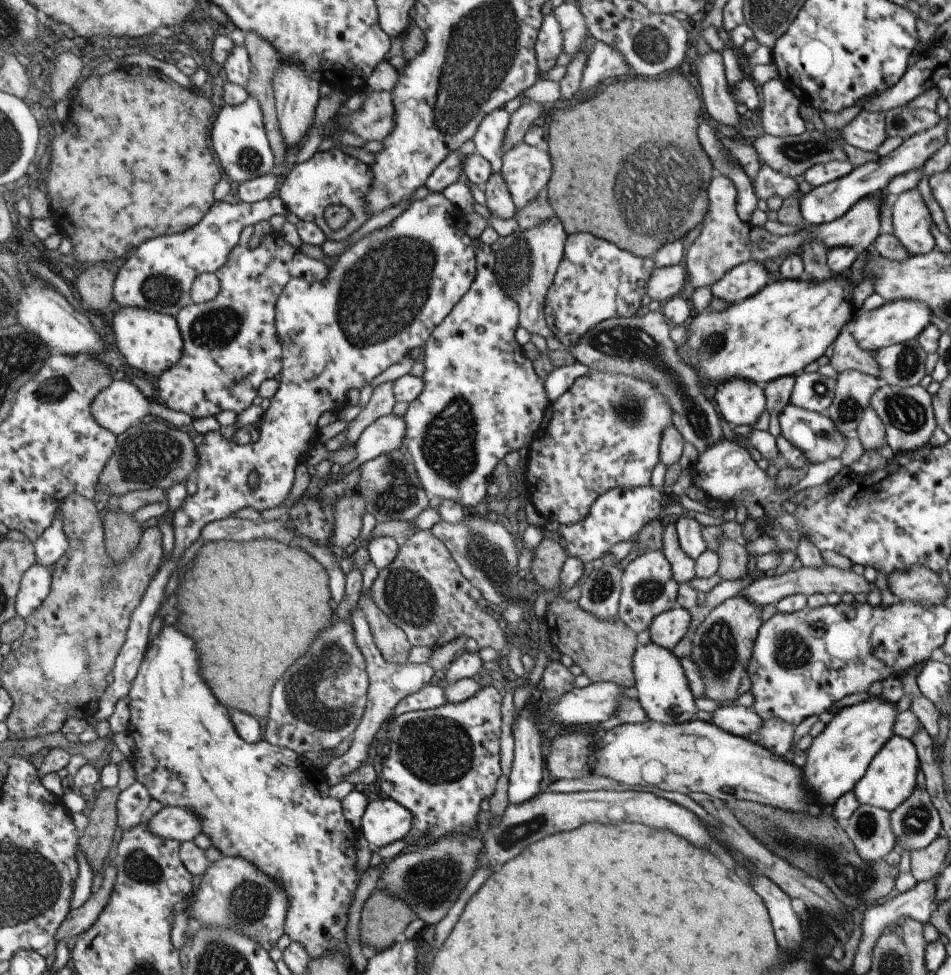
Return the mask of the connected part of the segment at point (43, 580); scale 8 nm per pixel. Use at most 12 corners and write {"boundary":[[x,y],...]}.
{"boundary":[[37,563],[23,574],[15,608],[28,617],[49,594],[53,574]]}

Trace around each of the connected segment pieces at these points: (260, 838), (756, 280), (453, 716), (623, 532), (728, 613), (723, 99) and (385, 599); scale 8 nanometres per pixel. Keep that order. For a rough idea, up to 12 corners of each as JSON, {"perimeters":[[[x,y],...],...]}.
{"perimeters":[[[163,626],[128,690],[135,778],[348,956],[358,830],[323,771],[245,742]],[[745,261],[711,285],[712,297],[738,303],[769,280],[759,261]],[[502,695],[393,718],[376,779],[408,844],[473,833]],[[653,486],[609,489],[555,537],[583,564],[660,518]],[[743,595],[715,605],[691,641],[704,698],[735,690],[762,623]],[[717,51],[695,60],[703,106],[720,126],[741,130]],[[431,531],[399,543],[369,597],[412,647],[509,639]]]}

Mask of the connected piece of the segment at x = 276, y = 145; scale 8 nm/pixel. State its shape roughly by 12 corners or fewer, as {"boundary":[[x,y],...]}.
{"boundary":[[247,31],[250,62],[244,89],[259,105],[277,172],[285,172],[272,78],[280,67],[275,49]]}

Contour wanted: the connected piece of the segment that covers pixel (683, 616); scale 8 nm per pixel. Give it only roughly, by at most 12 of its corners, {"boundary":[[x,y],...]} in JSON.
{"boundary":[[677,605],[654,616],[650,642],[672,649],[688,631],[690,610]]}

